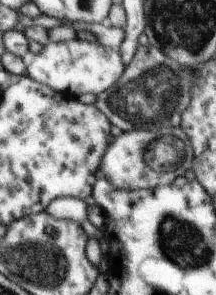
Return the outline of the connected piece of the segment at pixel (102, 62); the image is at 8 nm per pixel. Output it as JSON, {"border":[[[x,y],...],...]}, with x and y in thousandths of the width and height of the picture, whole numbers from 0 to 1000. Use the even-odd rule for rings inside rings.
{"border":[[[370,132],[204,149],[185,180],[167,180],[139,220],[120,227],[120,254],[148,268],[241,295],[255,308],[352,332],[384,319],[454,329],[551,281],[588,241],[593,224],[574,214],[546,166]]]}

